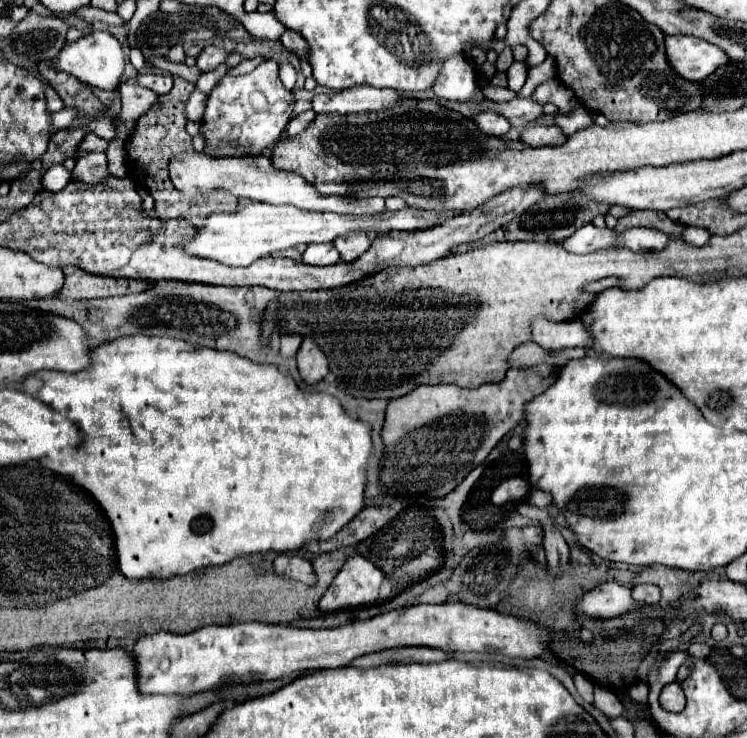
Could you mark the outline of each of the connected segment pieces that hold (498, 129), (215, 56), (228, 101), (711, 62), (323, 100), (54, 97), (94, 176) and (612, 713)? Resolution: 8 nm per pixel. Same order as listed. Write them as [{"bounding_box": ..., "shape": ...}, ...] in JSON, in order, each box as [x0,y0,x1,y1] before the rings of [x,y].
[{"bounding_box":[473,111,511,137],"shape":[[[483,111],[483,113],[473,115],[473,121],[475,121],[475,125],[479,125],[479,131],[487,133],[489,137],[503,137],[511,127],[505,117],[491,113],[491,111]]]},{"bounding_box":[197,45,227,71],"shape":[[[207,45],[197,57],[197,67],[201,71],[213,71],[217,65],[221,65],[225,61],[225,57],[227,57],[227,51],[213,47],[213,45]]]},{"bounding_box":[201,59,293,157],"shape":[[[273,59],[263,61],[257,65],[251,73],[233,77],[227,75],[207,97],[205,113],[201,119],[201,137],[205,137],[205,153],[213,157],[223,157],[223,155],[239,155],[239,157],[257,157],[261,155],[267,147],[271,147],[275,141],[279,141],[281,133],[285,131],[289,119],[293,117],[293,91],[287,91],[279,79],[279,65]]]},{"bounding_box":[667,35,729,83],"shape":[[[667,35],[667,59],[679,77],[695,83],[729,61],[719,47],[689,35]]]},{"bounding_box":[313,85,407,113],"shape":[[[355,85],[351,89],[315,95],[313,111],[315,113],[359,113],[359,111],[383,111],[399,101],[405,101],[407,95],[395,89],[377,89],[369,85]]]},{"bounding_box":[45,85,63,111],"shape":[[[47,85],[45,93],[47,93],[47,109],[49,109],[49,111],[61,111],[61,109],[63,109],[63,101],[61,101],[59,95],[53,91],[53,87]]]},{"bounding_box":[72,153,109,184],"shape":[[[87,153],[77,159],[72,171],[72,179],[87,184],[99,184],[109,175],[105,153]]]},{"bounding_box":[593,683,625,717],"shape":[[[593,683],[593,687],[595,687],[595,707],[599,711],[603,711],[607,717],[619,717],[624,714],[625,705],[619,701],[616,695],[597,683]]]}]

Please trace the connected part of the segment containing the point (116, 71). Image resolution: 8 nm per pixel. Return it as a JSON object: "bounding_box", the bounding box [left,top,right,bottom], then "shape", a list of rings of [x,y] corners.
{"bounding_box":[55,31,125,91],"shape":[[[99,31],[89,37],[79,39],[75,43],[65,45],[61,49],[61,53],[57,55],[55,67],[77,77],[79,81],[83,81],[91,87],[97,87],[101,91],[115,91],[121,83],[121,75],[125,69],[125,53],[123,53],[121,43],[113,35],[109,35],[107,31]]]}

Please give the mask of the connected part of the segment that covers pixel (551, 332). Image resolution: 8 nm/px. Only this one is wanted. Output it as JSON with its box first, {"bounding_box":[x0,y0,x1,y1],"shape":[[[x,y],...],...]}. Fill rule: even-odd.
{"bounding_box":[531,317,589,351],"shape":[[[535,317],[531,321],[531,341],[545,349],[559,351],[567,347],[585,347],[589,337],[579,319],[557,323],[545,317]]]}

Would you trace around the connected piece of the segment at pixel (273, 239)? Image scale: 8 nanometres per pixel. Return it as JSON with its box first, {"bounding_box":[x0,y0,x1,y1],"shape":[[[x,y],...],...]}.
{"bounding_box":[183,203,427,267],"shape":[[[251,203],[237,213],[213,213],[205,219],[205,227],[197,231],[193,239],[189,239],[183,249],[189,255],[213,259],[233,267],[247,267],[259,257],[267,257],[275,251],[309,245],[309,243],[331,243],[335,237],[343,237],[349,233],[367,233],[367,229],[385,231],[423,231],[427,223],[417,217],[419,211],[405,207],[399,211],[383,211],[375,215],[339,215],[331,211],[305,211],[289,205],[267,205],[267,203]]]}

